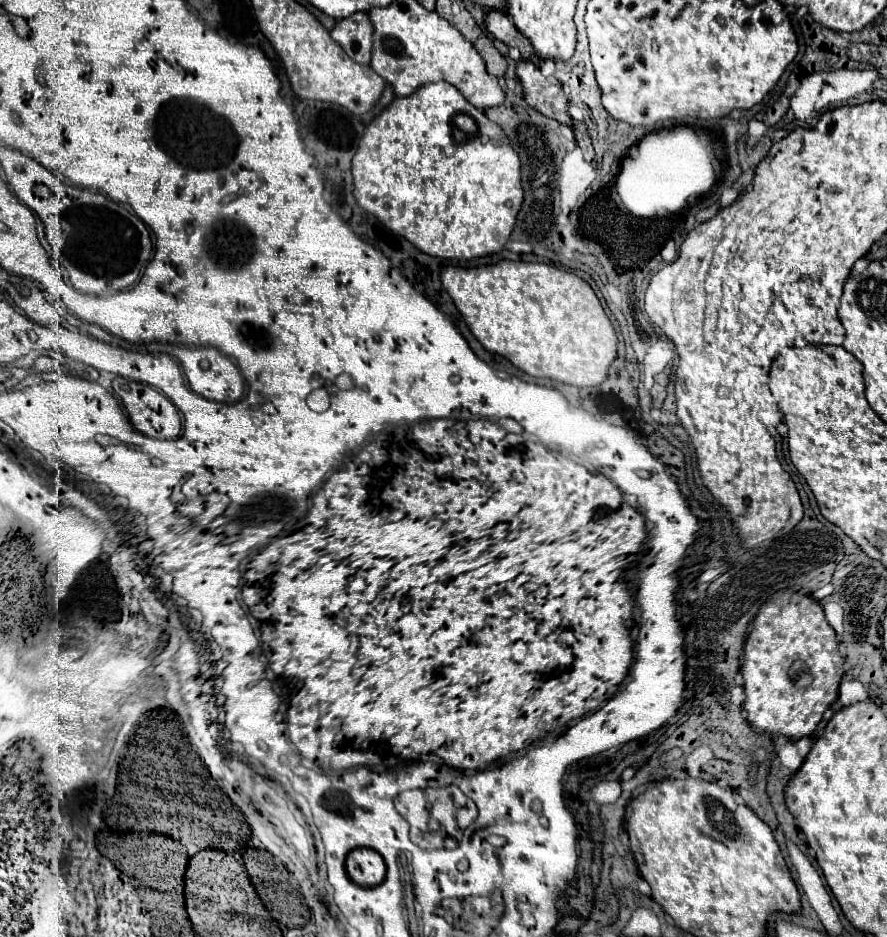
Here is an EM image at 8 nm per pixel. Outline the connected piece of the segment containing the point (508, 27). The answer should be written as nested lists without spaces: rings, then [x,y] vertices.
[[[489,11],[485,15],[485,23],[489,33],[493,33],[499,41],[503,41],[507,47],[517,47],[521,53],[521,59],[525,61],[533,61],[535,53],[531,43],[527,41],[527,37],[523,37],[515,25],[509,21],[509,17],[503,11]]]

